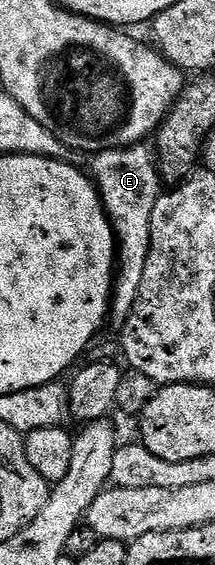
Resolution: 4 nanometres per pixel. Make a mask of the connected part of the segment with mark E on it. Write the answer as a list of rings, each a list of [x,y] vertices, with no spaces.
[[[145,143],[123,149],[107,149],[96,154],[90,161],[92,163],[89,173],[92,182],[99,192],[104,213],[108,216],[116,236],[117,268],[113,279],[109,319],[115,326],[121,327],[127,321],[142,285],[143,259],[148,255],[151,242],[153,207],[162,194],[163,181],[154,152]]]

